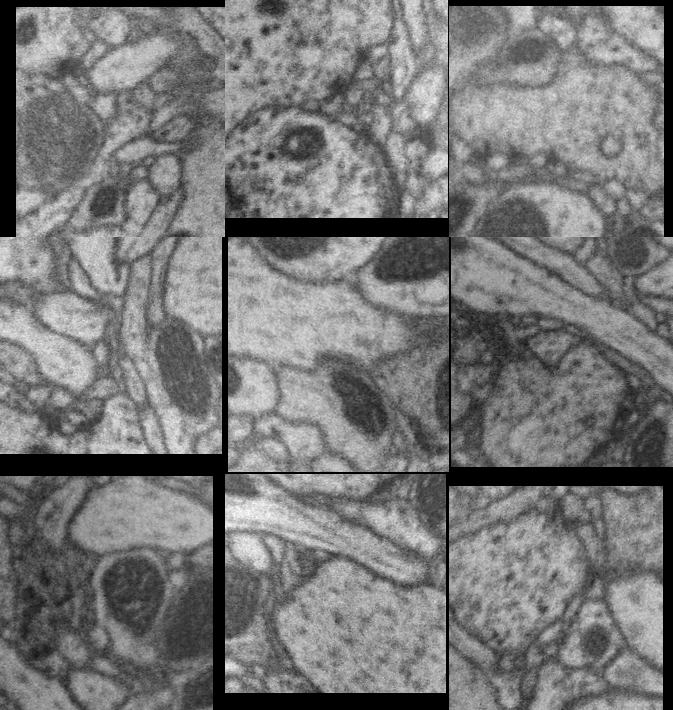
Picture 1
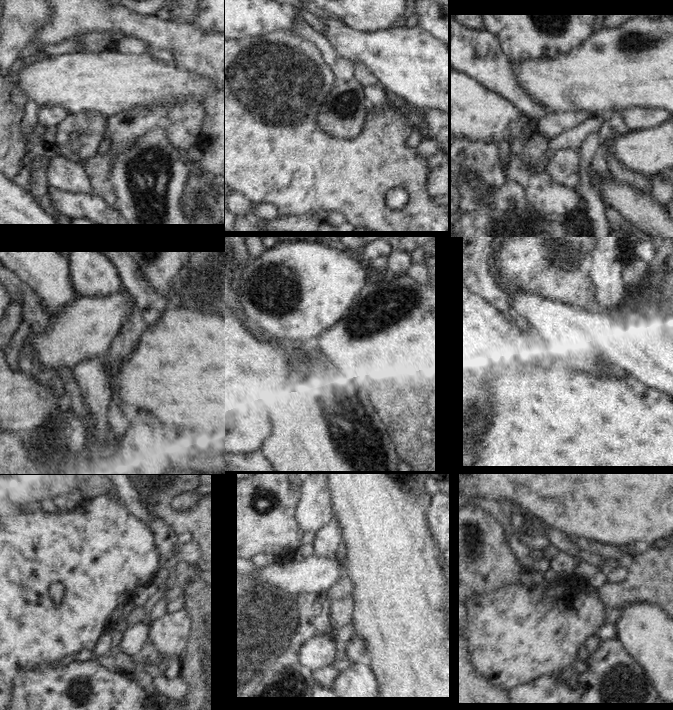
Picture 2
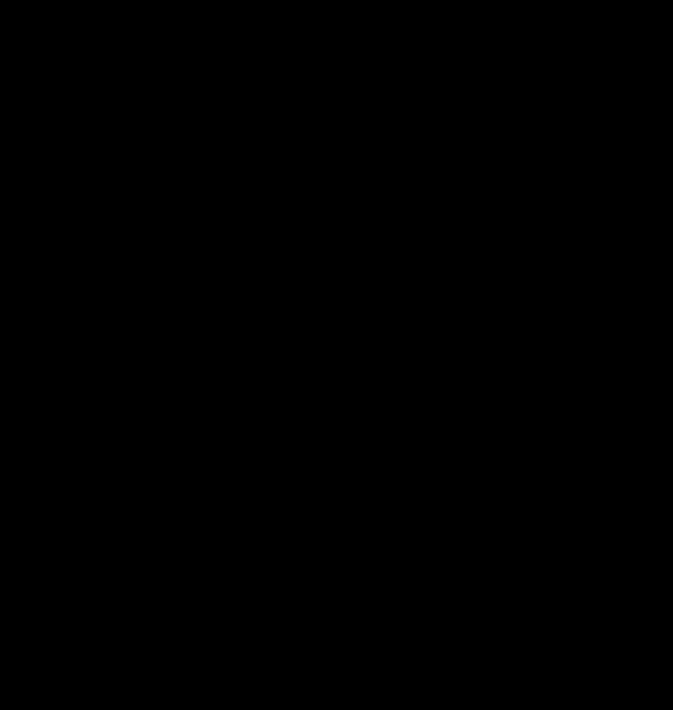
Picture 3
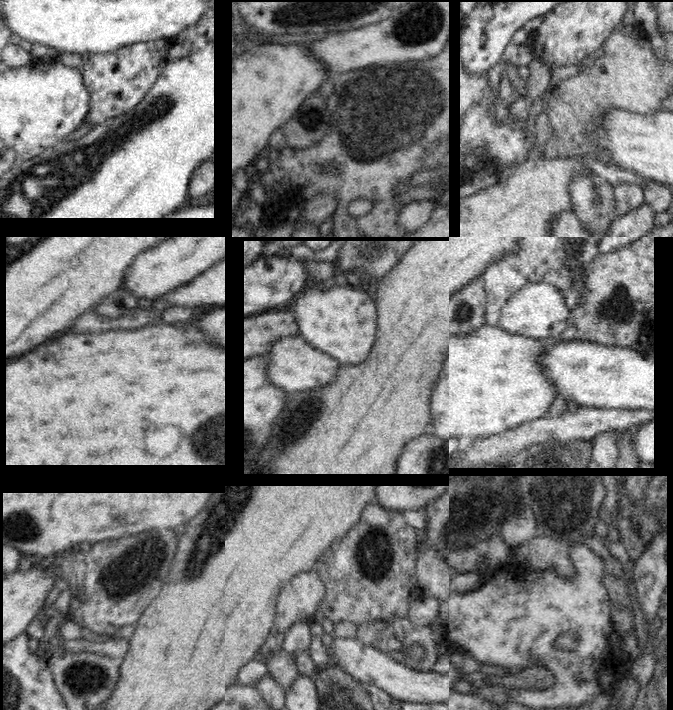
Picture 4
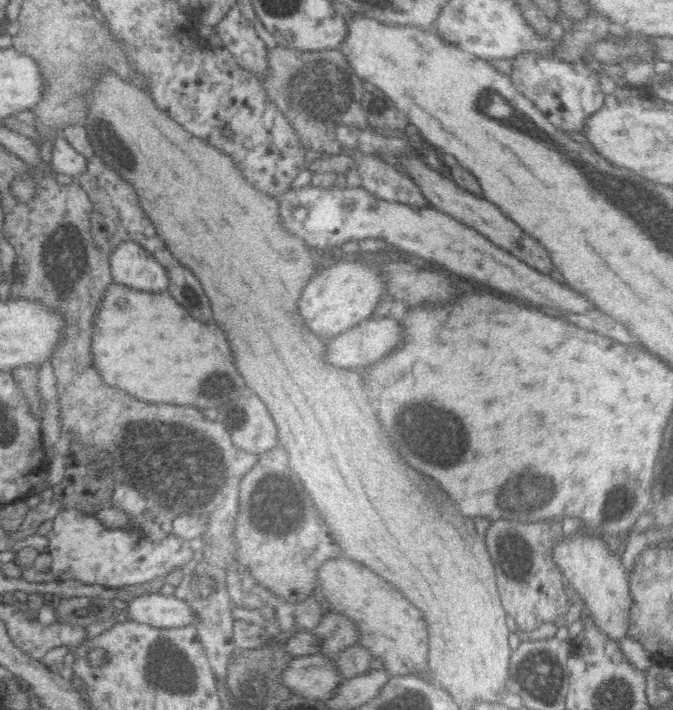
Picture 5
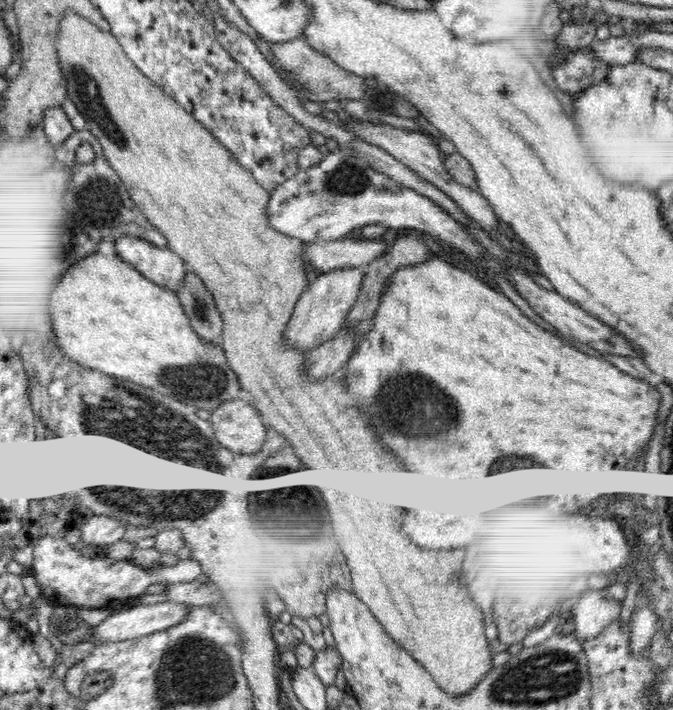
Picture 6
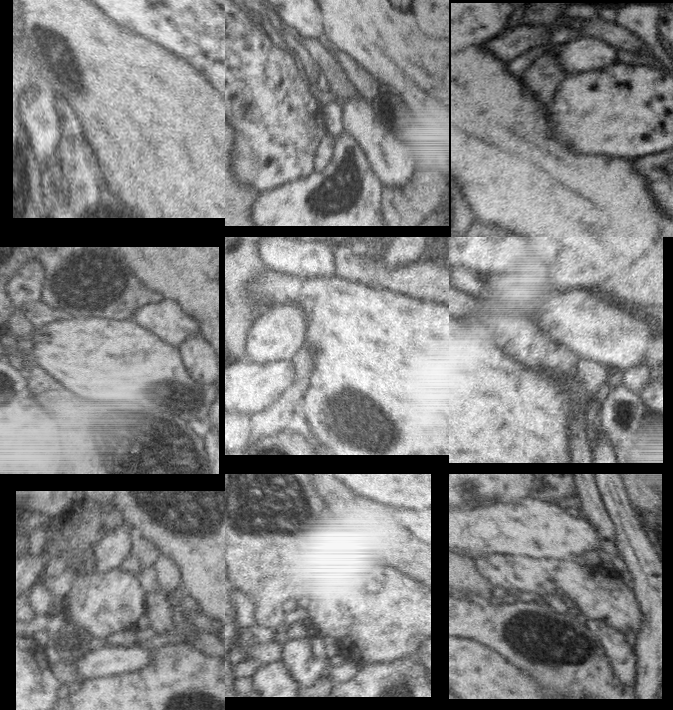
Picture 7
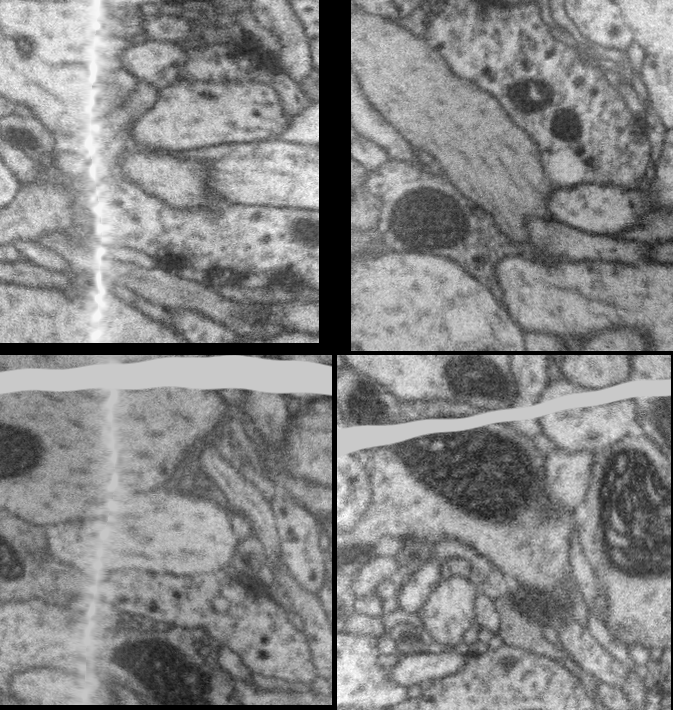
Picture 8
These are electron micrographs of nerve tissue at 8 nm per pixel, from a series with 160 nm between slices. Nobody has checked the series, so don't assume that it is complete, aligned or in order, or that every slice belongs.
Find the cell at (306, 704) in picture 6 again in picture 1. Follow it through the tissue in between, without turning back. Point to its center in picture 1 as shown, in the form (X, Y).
(136, 151)

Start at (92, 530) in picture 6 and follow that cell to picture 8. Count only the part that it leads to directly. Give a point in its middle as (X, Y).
(412, 598)

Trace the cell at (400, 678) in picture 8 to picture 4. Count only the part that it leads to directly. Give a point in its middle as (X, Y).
(361, 662)

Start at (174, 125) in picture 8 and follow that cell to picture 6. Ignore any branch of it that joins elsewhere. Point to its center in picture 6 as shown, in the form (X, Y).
(633, 120)

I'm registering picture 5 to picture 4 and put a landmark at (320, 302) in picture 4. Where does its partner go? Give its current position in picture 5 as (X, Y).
(384, 259)

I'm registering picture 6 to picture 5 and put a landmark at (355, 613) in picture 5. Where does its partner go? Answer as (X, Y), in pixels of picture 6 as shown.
(348, 635)

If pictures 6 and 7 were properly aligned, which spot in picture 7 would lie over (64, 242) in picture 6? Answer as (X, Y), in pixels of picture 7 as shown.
(70, 317)

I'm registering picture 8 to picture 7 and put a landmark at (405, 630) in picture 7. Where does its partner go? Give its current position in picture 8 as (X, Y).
(41, 664)

